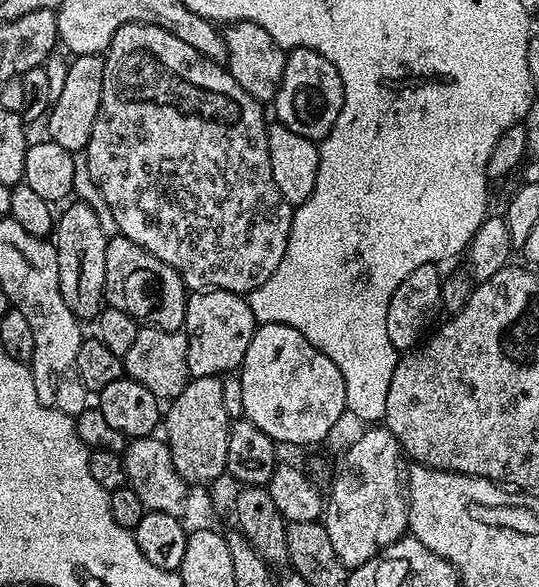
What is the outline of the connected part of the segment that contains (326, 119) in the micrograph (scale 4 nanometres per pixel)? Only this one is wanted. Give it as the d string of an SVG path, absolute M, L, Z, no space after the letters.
M296 47L287 51L285 73L281 77L281 89L275 94L274 118L294 133L320 141L333 129L343 108L341 73L321 53L308 47Z

